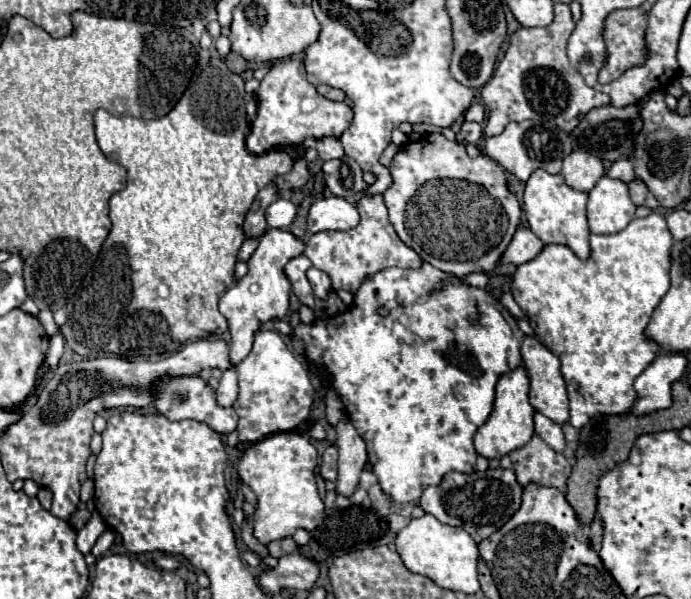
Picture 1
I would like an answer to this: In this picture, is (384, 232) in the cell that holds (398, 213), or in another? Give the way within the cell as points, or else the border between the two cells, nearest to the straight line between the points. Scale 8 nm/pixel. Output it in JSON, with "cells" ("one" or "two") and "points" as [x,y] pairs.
{"cells":"two","points":[[382,194],[385,206],[387,206],[389,220],[393,228],[395,228],[397,236],[409,248],[413,248],[423,262]]}

